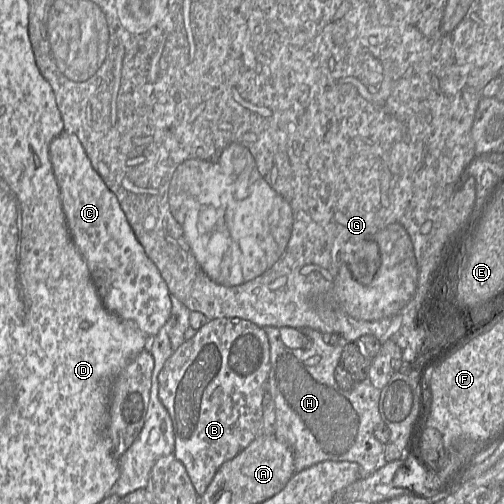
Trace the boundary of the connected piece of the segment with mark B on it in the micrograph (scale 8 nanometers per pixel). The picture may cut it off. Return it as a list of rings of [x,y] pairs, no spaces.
[[[241,318],[210,319],[167,359],[158,375],[158,397],[171,418],[175,457],[183,463],[197,495],[202,496],[226,461],[234,458],[262,433],[264,384],[270,371],[266,332]]]

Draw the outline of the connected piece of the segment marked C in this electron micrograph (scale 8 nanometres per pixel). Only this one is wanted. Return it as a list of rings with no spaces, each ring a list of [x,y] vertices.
[[[62,131],[52,140],[49,151],[68,229],[105,307],[153,337],[171,316],[171,295],[166,282],[147,257],[116,196],[93,168],[77,136]]]

